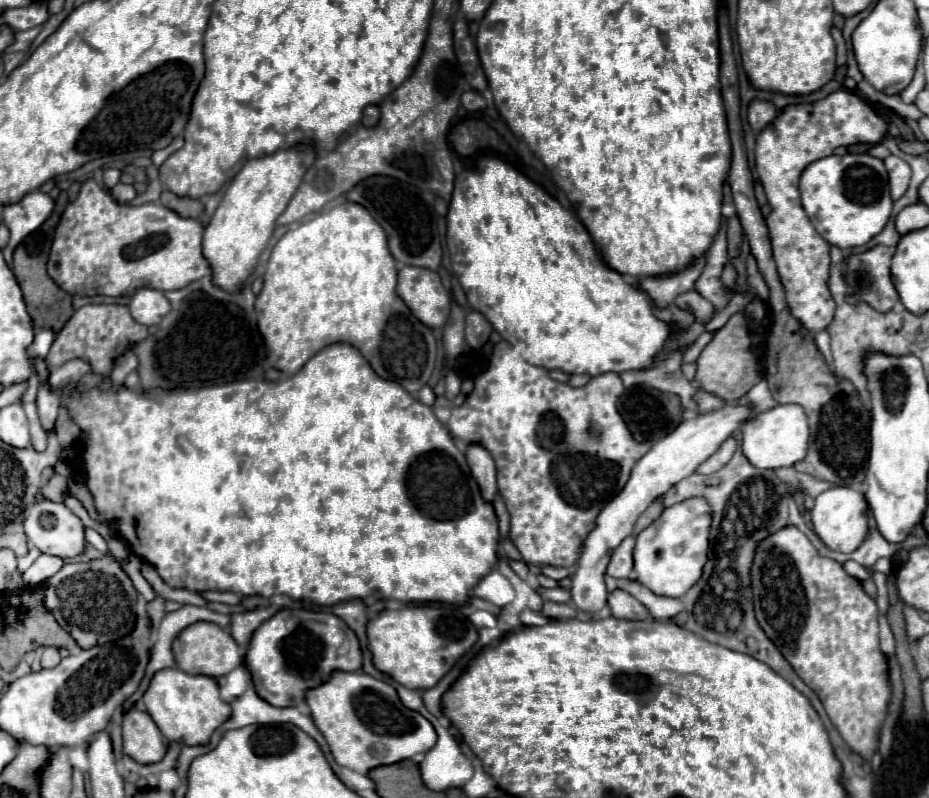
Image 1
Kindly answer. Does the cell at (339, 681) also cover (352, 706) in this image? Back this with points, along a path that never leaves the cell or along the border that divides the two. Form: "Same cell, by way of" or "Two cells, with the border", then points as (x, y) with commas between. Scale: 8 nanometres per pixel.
Same cell, by way of (343, 696)

